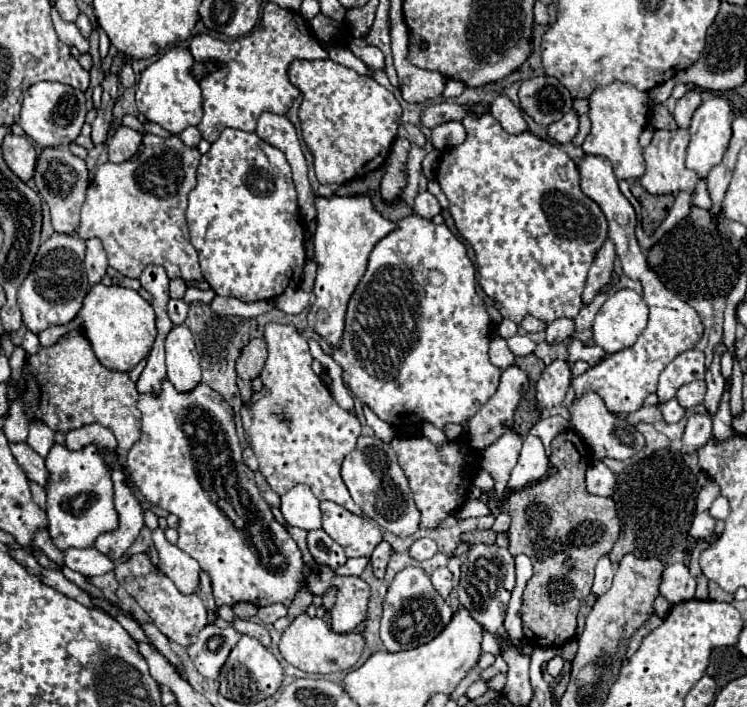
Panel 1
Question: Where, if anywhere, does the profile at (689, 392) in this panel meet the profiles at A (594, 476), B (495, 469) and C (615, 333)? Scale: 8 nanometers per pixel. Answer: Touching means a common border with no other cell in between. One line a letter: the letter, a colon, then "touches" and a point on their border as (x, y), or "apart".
A: apart
B: apart
C: apart

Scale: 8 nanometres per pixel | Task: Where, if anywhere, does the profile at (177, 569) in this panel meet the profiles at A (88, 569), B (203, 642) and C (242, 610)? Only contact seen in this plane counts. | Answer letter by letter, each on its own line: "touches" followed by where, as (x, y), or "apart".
A: apart
B: apart
C: apart

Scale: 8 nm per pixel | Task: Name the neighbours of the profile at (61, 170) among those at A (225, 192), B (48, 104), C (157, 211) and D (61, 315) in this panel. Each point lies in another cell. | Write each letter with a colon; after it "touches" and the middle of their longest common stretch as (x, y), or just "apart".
A: apart
B: touches (53, 146)
C: touches (82, 204)
D: touches (64, 232)

